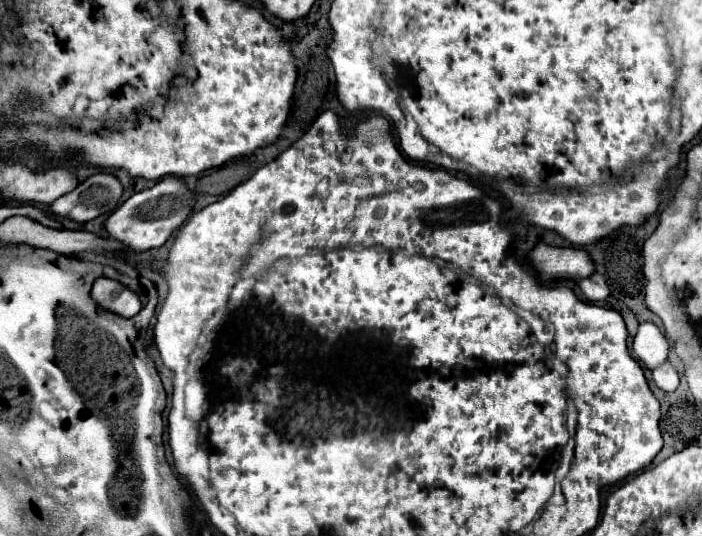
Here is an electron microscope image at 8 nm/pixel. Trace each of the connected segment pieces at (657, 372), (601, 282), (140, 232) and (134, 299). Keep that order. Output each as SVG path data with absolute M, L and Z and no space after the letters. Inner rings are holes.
M668 361L652 371L652 379L664 393L672 393L678 387L678 373Z
M594 273L594 275L578 281L578 287L580 287L580 291L584 293L584 297L588 301L602 301L602 299L606 299L610 295L606 279L600 273Z
M166 177L158 181L154 187L132 195L118 209L114 209L114 213L104 221L104 229L108 231L110 239L118 239L124 249L130 249L134 253L160 247L192 213L194 209L194 203L190 203L192 199L194 193L186 189L180 179Z
M100 277L94 283L90 295L92 295L92 301L100 309L110 311L114 315L120 315L124 319L134 317L142 309L140 297L134 291L130 291L122 283L112 281L112 279L106 279L106 277Z

